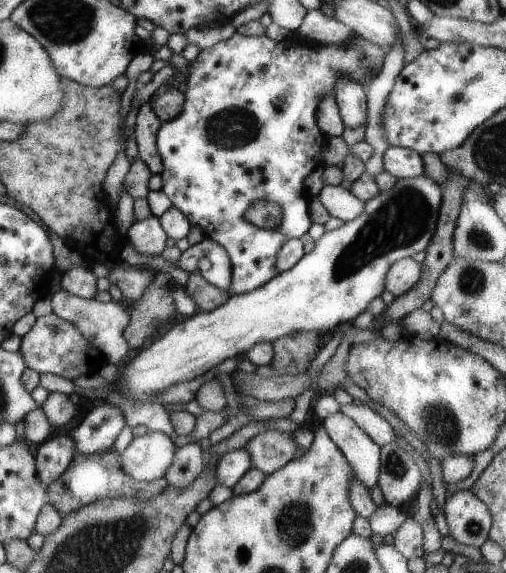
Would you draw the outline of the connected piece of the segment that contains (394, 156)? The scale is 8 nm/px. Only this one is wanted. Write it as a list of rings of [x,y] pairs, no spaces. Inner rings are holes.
[[[388,146],[381,156],[383,170],[397,179],[414,178],[424,174],[421,155],[404,147]]]

